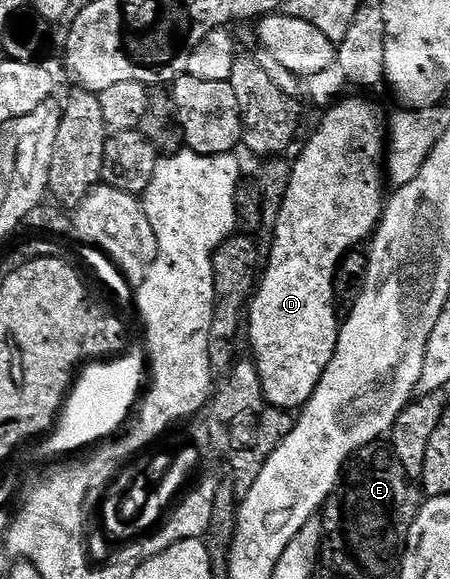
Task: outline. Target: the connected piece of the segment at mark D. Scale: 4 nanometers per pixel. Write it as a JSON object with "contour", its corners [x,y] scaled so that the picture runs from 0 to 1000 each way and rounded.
{"contour":[[[769,171],[744,176],[740,181],[722,187],[724,200],[707,212],[707,221],[689,233],[689,242],[671,254],[671,263],[662,268],[662,276],[651,276],[644,290],[644,311],[640,313],[640,326],[636,339],[627,349],[627,358],[613,366],[618,378],[609,385],[609,421],[600,427],[600,449],[589,449],[587,468],[591,461],[591,477],[580,477],[578,487],[571,491],[569,501],[562,504],[560,515],[551,523],[551,544],[556,537],[556,599],[564,629],[573,632],[573,661],[582,667],[587,686],[604,699],[613,699],[624,710],[647,713],[660,712],[680,701],[680,696],[693,686],[693,679],[702,672],[702,665],[711,658],[711,651],[724,642],[724,632],[738,623],[742,604],[751,594],[751,575],[756,570],[756,551],[747,542],[742,528],[742,473],[756,459],[760,449],[771,439],[789,432],[798,425],[796,418],[820,415],[831,401],[840,397],[840,382],[849,375],[853,363],[853,335],[849,337],[849,316],[853,323],[853,302],[844,294],[844,282],[831,276],[831,231],[840,225],[851,225],[853,199],[840,193],[840,185],[831,178],[820,178],[813,171]]]}

